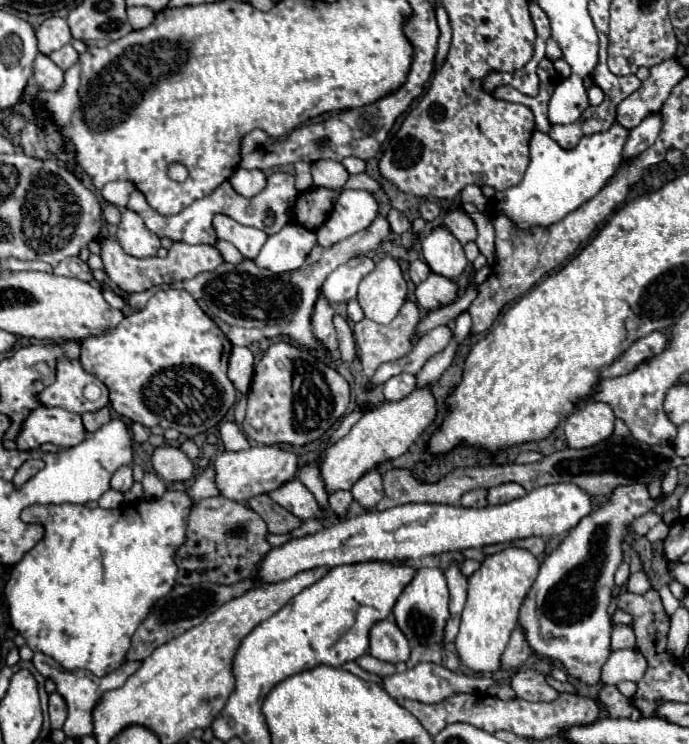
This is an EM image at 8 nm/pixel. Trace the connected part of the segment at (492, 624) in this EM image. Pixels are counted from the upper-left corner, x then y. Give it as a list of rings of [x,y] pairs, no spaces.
[[[504,548],[480,562],[480,568],[468,578],[468,600],[462,610],[460,632],[454,640],[460,660],[474,672],[496,672],[500,658],[518,624],[518,610],[532,582],[538,576],[538,558],[526,548]]]

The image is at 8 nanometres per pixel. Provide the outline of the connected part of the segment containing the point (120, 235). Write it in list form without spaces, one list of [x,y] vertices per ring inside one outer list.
[[[132,210],[122,212],[122,222],[118,226],[116,238],[124,248],[124,252],[136,258],[154,256],[160,248],[160,238],[154,232],[150,232],[144,226],[142,218]]]

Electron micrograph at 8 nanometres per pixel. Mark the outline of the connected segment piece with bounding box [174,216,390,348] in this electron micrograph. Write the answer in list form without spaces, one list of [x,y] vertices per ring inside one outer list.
[[[378,216],[366,230],[332,244],[332,248],[320,248],[320,244],[316,244],[308,254],[308,260],[304,260],[298,270],[274,274],[266,268],[258,268],[252,260],[244,260],[238,266],[224,262],[214,272],[198,274],[194,280],[184,280],[174,288],[190,292],[198,306],[220,326],[220,330],[234,346],[250,346],[252,342],[260,342],[262,338],[290,336],[304,348],[316,348],[320,344],[314,338],[310,316],[326,276],[340,264],[346,264],[350,258],[378,248],[388,232],[388,220],[384,216]]]

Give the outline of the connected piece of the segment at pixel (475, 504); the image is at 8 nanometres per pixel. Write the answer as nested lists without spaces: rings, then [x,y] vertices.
[[[486,490],[466,492],[460,498],[460,506],[466,506],[466,508],[484,508],[486,506]]]

